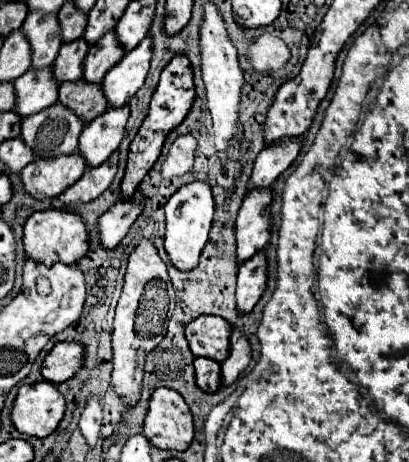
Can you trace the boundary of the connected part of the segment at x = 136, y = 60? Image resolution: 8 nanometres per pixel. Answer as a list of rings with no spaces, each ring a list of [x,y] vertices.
[[[144,37],[134,49],[106,73],[102,87],[110,105],[126,105],[130,97],[144,85],[152,57],[152,37]]]

